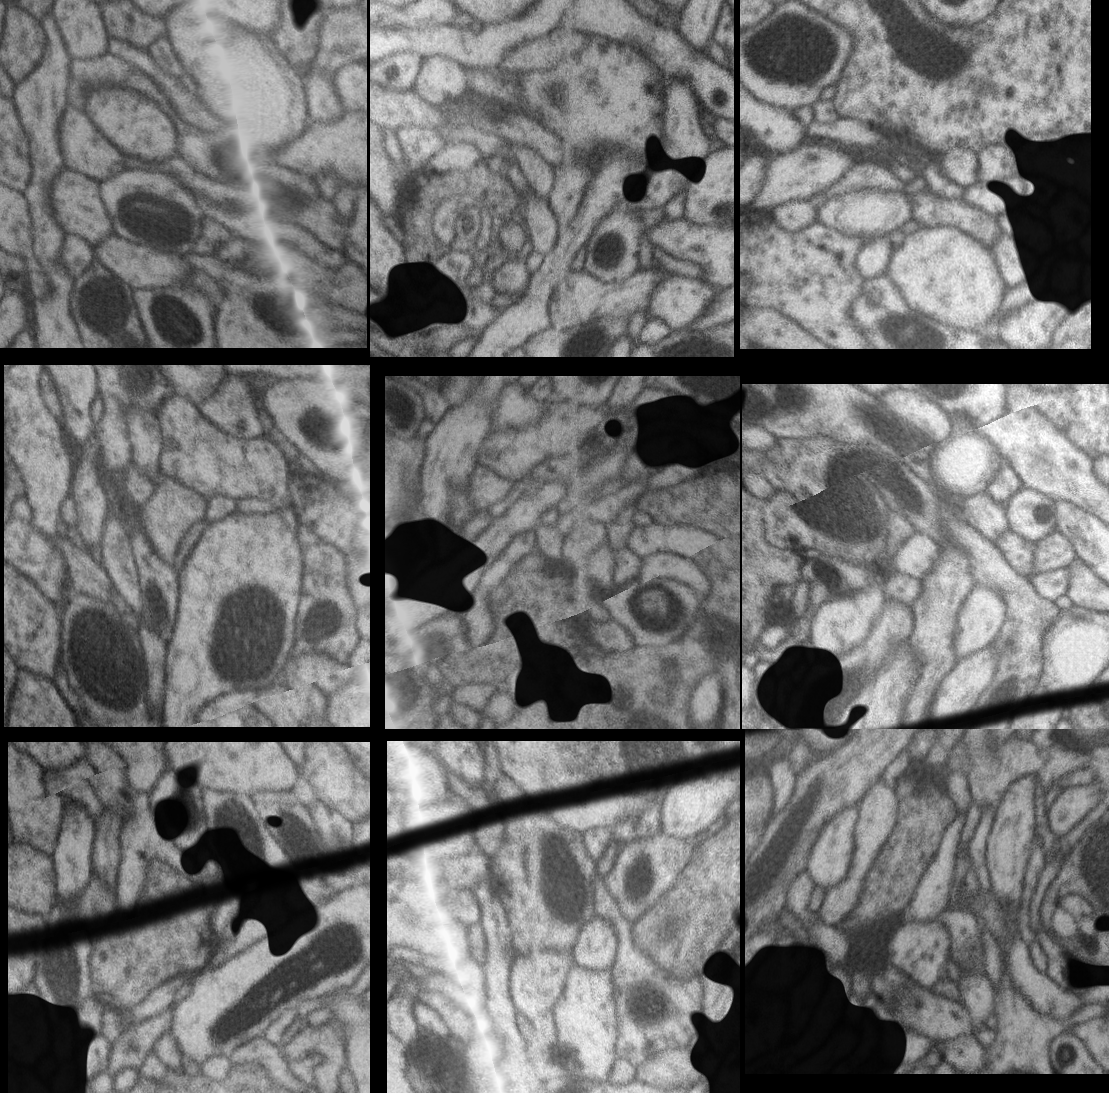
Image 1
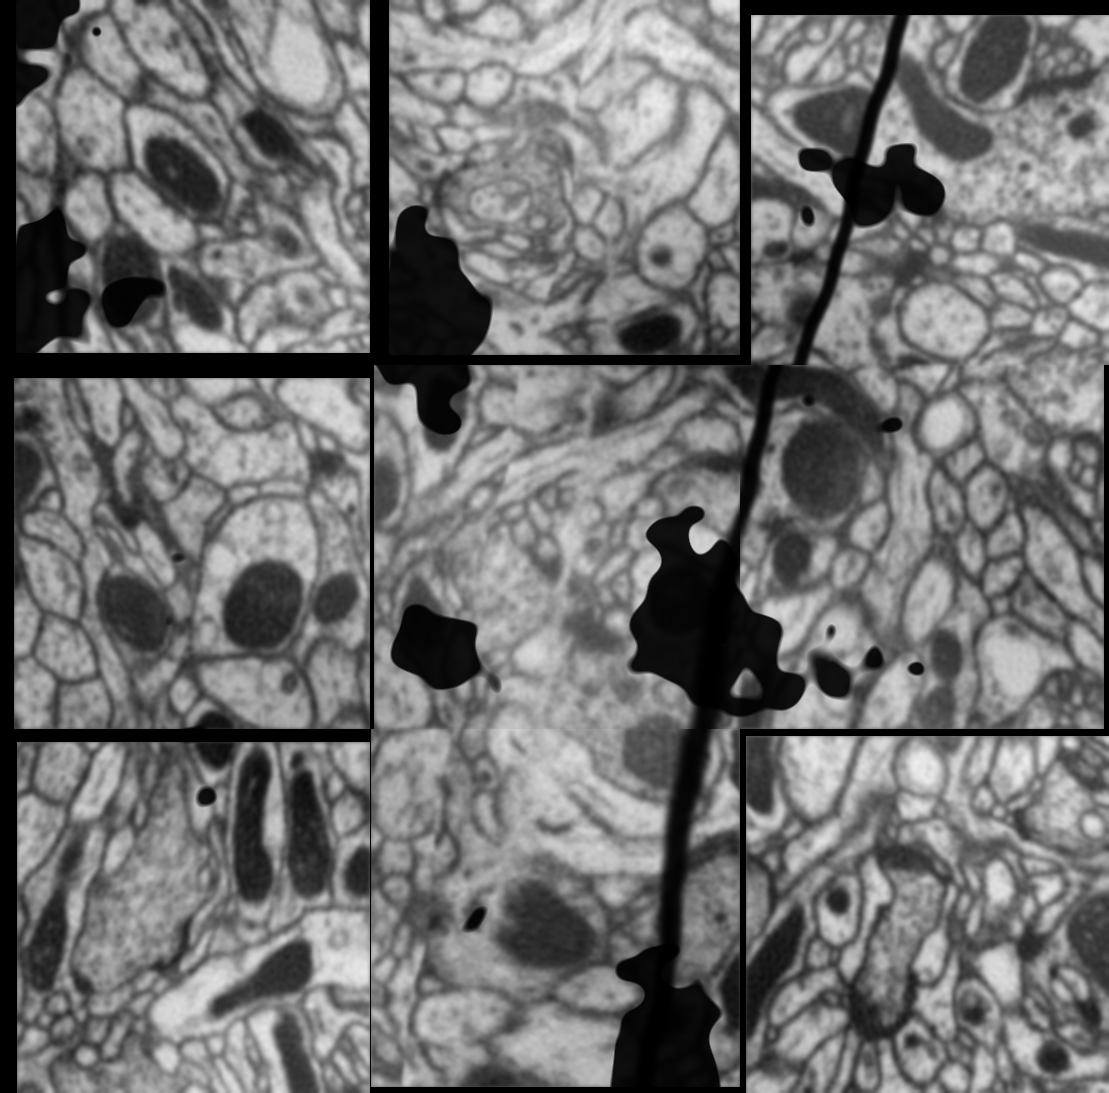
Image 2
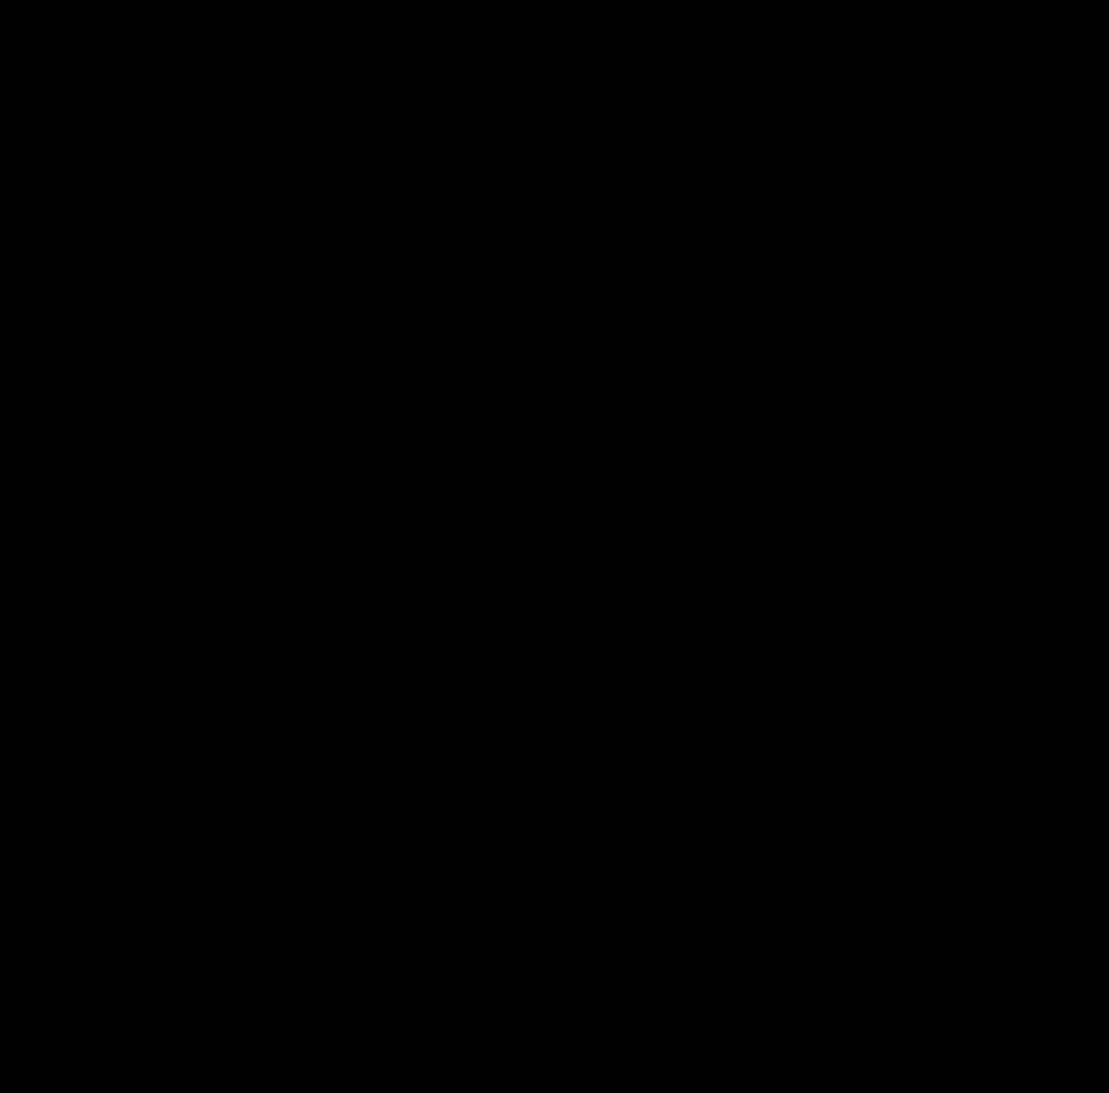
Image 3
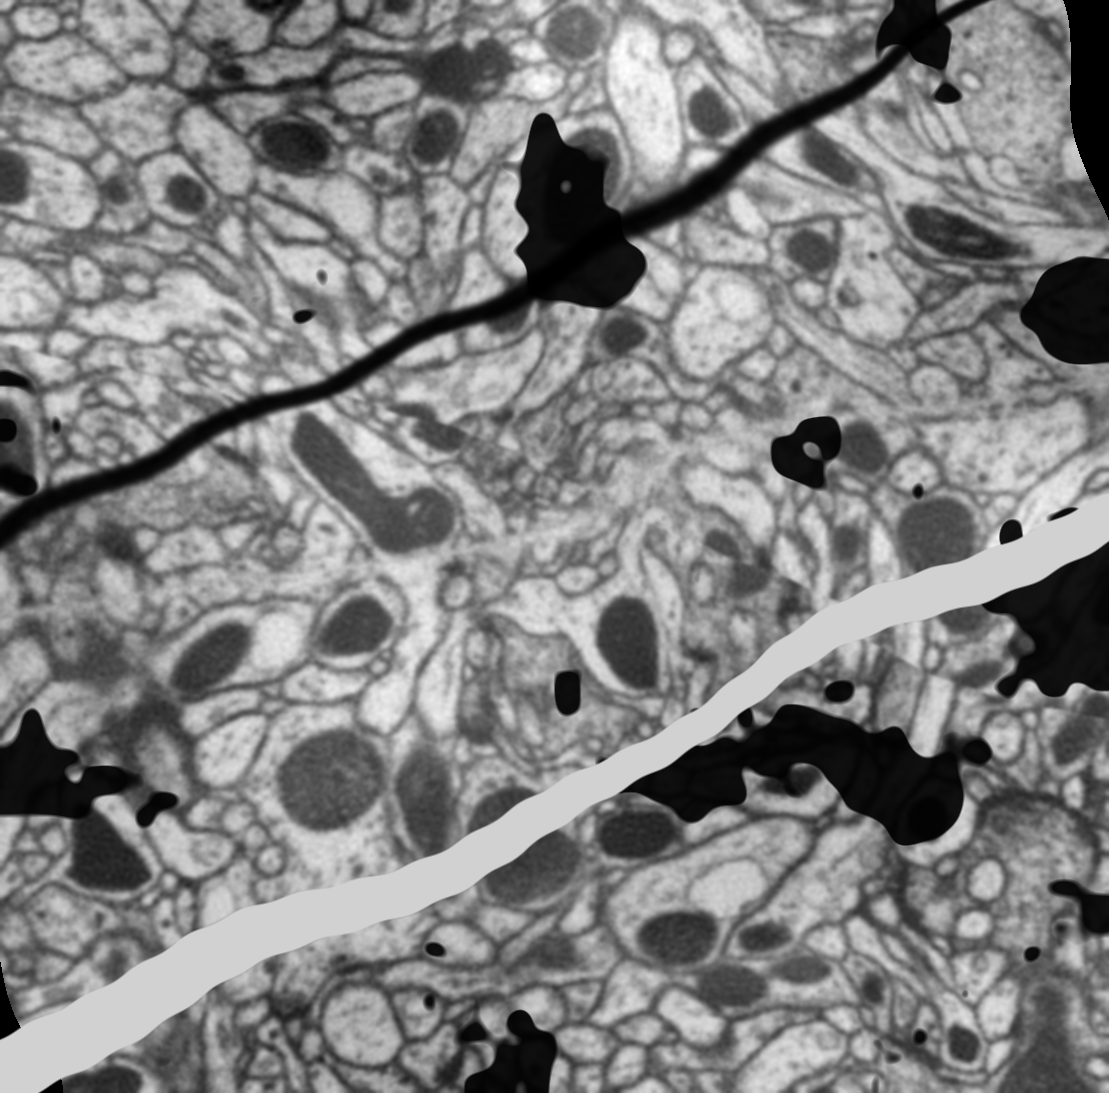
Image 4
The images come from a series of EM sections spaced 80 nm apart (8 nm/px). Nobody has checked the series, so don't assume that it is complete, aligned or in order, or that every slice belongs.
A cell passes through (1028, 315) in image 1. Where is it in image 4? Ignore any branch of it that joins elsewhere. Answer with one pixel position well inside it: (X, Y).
(431, 1060)

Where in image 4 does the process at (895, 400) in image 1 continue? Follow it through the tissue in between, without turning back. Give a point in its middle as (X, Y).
(456, 944)

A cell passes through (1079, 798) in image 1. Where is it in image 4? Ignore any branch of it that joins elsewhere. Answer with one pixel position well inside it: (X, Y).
(963, 1050)

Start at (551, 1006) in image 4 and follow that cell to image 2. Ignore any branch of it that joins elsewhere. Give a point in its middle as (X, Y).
(962, 462)

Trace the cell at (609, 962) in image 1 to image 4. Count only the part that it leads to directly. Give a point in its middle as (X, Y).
(915, 472)

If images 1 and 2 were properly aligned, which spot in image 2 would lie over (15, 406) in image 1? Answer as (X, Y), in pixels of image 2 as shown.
(43, 413)

